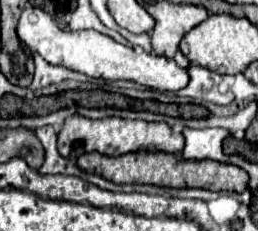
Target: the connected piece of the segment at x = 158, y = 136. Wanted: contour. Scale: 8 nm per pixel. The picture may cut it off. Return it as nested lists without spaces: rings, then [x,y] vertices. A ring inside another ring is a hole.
[[[70,115],[60,133],[58,133],[58,151],[70,161],[76,161],[80,155],[98,151],[102,155],[124,155],[130,151],[166,151],[166,153],[182,153],[184,135],[174,133],[168,123],[148,123],[134,121],[122,117],[104,117],[104,119],[88,119],[82,115]]]

